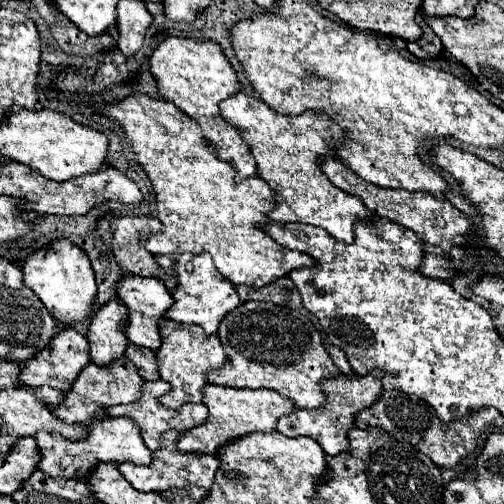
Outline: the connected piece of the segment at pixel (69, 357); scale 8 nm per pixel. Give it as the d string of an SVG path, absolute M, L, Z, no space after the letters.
M64 328L54 336L54 340L46 348L46 352L42 350L38 356L34 356L34 360L30 360L22 366L20 382L28 388L50 386L50 388L58 388L66 394L66 392L70 392L74 380L78 380L82 368L86 368L90 364L88 354L90 354L88 352L88 340L82 334L78 334L74 328Z

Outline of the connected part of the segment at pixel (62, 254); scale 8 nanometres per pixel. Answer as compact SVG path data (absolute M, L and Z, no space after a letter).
M56 240L44 250L36 250L24 264L24 284L36 292L56 322L72 326L84 322L94 310L96 282L88 256L68 240Z

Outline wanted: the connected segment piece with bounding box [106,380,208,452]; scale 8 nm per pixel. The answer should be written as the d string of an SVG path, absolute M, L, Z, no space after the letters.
M158 380L158 382L146 382L142 386L142 398L138 402L132 402L132 404L118 404L118 406L110 406L106 408L106 412L110 416L128 416L132 418L138 426L140 426L140 432L142 432L142 438L144 438L144 444L156 452L160 448L160 442L162 442L162 434L168 432L168 430L178 430L178 432L186 432L188 428L194 428L194 426L200 426L208 420L208 408L204 404L186 404L182 406L180 410L170 410L166 406L160 404L160 398L170 390L170 384L166 384L164 380Z

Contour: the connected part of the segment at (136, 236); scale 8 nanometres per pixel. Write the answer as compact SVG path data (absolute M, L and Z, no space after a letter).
M122 216L116 218L112 224L114 232L114 246L112 252L122 266L124 274L134 276L154 276L160 278L168 290L176 288L176 278L160 268L154 254L150 254L146 248L142 248L142 240L146 236L162 232L162 224L156 218L150 216Z

